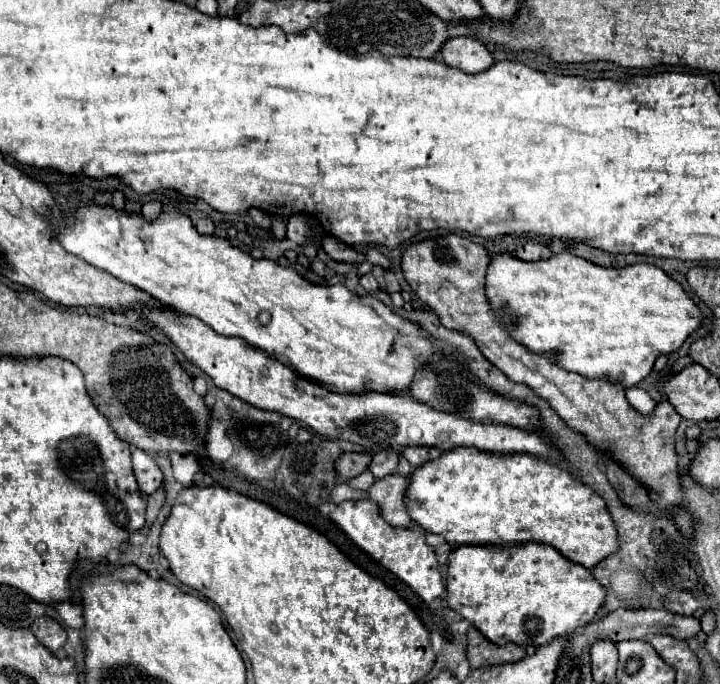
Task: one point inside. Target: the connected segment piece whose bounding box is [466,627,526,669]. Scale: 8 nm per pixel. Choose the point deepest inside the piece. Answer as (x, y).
(481, 652)

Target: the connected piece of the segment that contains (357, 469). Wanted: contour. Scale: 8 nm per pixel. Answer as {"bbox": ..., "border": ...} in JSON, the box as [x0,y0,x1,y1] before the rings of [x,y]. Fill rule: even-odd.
{"bbox":[336,453,370,479],"border":[[[342,453],[340,461],[336,461],[336,475],[342,479],[356,477],[368,467],[368,463],[370,463],[368,453]]]}

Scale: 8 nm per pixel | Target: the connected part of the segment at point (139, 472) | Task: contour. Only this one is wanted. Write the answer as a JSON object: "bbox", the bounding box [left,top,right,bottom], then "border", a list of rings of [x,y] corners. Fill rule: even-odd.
{"bbox":[132,449,164,493],"border":[[[132,449],[132,465],[134,465],[134,477],[138,481],[138,487],[142,493],[154,493],[164,477],[160,467],[156,465],[156,461],[142,449]]]}

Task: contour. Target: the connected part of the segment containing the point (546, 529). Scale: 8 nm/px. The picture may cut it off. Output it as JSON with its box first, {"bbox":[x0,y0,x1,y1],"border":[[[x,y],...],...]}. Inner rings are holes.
{"bbox":[404,447,618,569],"border":[[[454,447],[450,451],[442,451],[438,459],[426,461],[412,471],[406,485],[404,505],[414,523],[418,523],[424,531],[442,535],[452,547],[464,543],[514,545],[538,541],[552,545],[566,559],[588,569],[618,549],[616,527],[604,501],[560,465],[526,453],[488,453],[474,447]]]}

